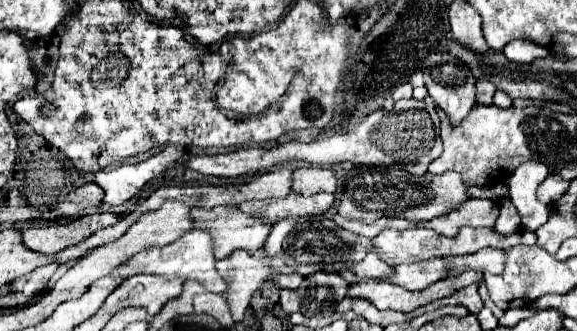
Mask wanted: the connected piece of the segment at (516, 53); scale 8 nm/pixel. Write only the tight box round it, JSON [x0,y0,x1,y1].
[505,40,555,64]

